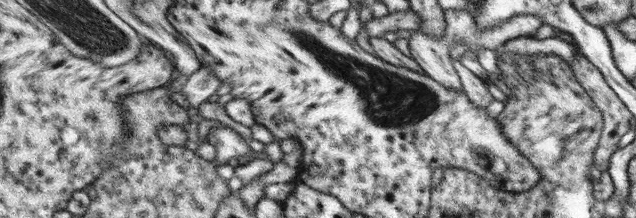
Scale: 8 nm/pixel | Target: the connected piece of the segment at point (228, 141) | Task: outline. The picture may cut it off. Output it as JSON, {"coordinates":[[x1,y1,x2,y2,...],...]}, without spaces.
{"coordinates":[[222,125,214,127,209,132,209,142,213,144,218,153,218,164,230,163,232,160,239,161,246,154,250,154,250,141,244,135,241,135,235,128]]}

